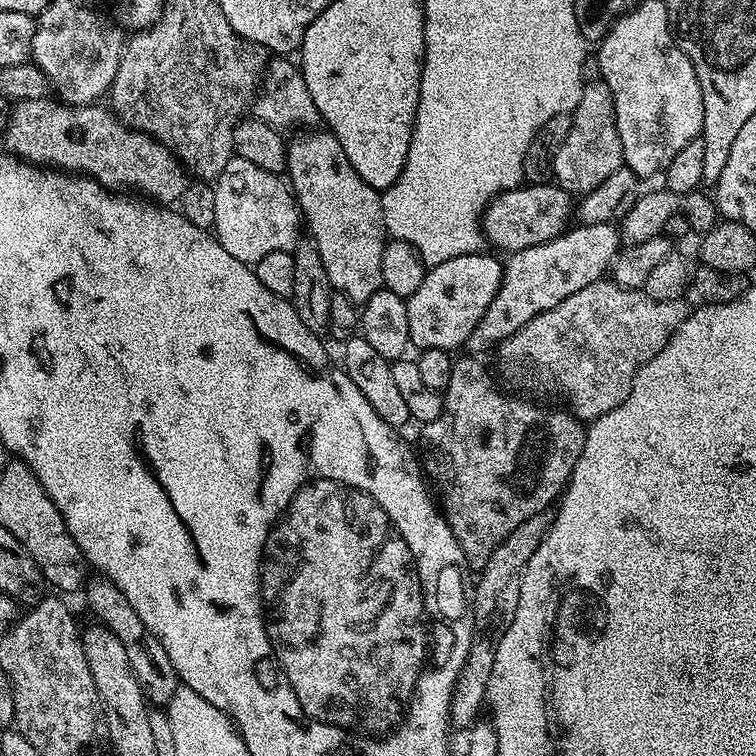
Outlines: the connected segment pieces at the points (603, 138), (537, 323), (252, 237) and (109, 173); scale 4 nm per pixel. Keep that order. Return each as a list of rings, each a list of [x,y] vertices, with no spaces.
[[[602,82],[585,83],[580,90],[580,101],[571,113],[570,134],[558,146],[552,159],[551,175],[555,183],[569,194],[585,194],[602,186],[602,182],[624,164],[624,151],[616,125],[614,98]]]
[[[611,278],[595,280],[574,294],[567,295],[558,306],[538,314],[510,338],[503,340],[495,349],[496,368],[501,378],[508,382],[509,389],[524,394],[532,394],[537,390],[557,390],[563,393],[577,419],[591,422],[626,400],[637,369],[661,352],[687,316],[688,308],[683,304],[681,299],[654,299],[641,289],[619,287]]]
[[[233,155],[215,177],[213,196],[214,235],[234,258],[256,262],[272,251],[292,252],[301,239],[302,217],[296,197],[275,172]]]
[[[56,98],[17,100],[11,105],[10,115],[7,117],[9,120],[4,128],[4,144],[10,151],[17,152],[20,155],[17,157],[23,161],[33,162],[34,160],[40,163],[37,165],[51,166],[56,170],[65,168],[65,173],[83,174],[95,181],[97,185],[105,184],[108,188],[115,186],[117,176],[122,183],[133,184],[134,187],[145,192],[149,196],[149,201],[161,206],[175,205],[190,183],[184,165],[176,159],[175,151],[164,144],[159,144],[151,136],[121,124],[107,107],[104,107],[105,109],[100,107],[99,103],[73,106]]]

